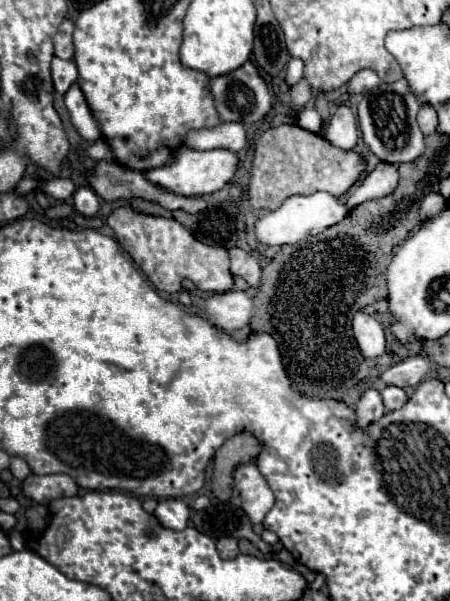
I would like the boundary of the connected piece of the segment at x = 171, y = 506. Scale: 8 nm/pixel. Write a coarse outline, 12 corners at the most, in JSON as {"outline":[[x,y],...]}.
{"outline":[[181,499],[159,501],[163,527],[185,529],[189,507]]}

